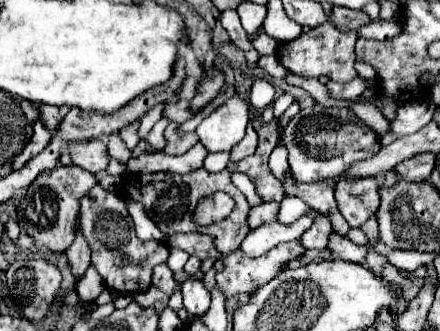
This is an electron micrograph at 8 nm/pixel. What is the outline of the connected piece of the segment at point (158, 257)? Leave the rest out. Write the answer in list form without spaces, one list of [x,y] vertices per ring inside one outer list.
[[[96,184],[80,200],[80,224],[92,250],[92,266],[102,276],[104,284],[122,294],[138,294],[150,288],[152,268],[168,260],[168,248],[162,242],[140,242],[134,232],[134,222],[126,210],[126,202],[114,192]]]

